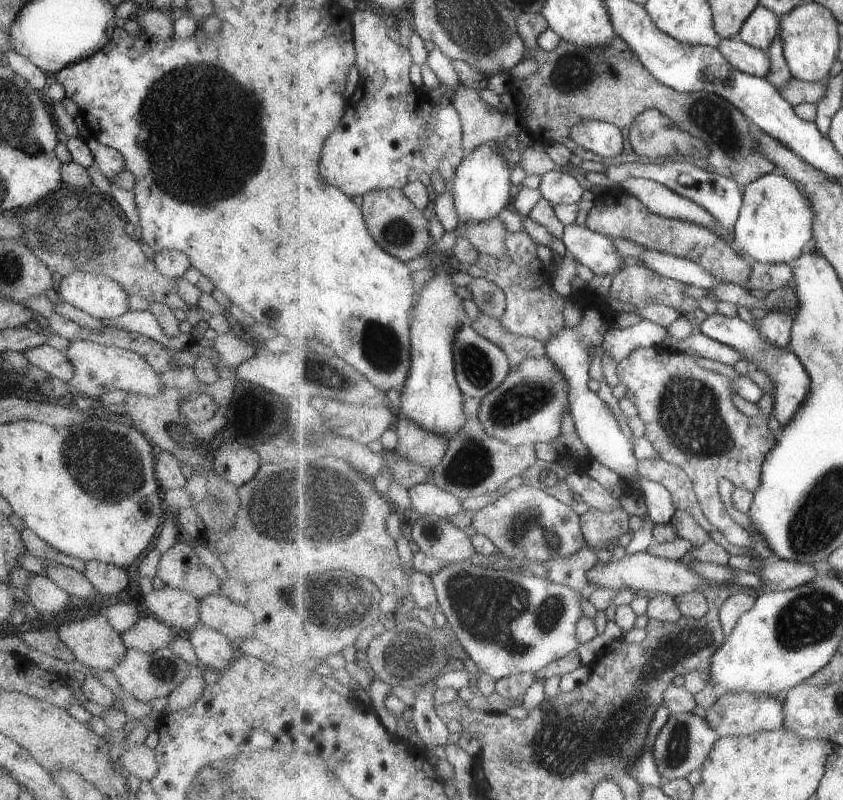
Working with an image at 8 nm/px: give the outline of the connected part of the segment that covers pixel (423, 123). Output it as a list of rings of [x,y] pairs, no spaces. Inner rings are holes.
[[[355,8],[352,16],[353,21],[355,21],[355,46],[358,51],[356,66],[359,70],[360,81],[357,89],[353,93],[353,99],[350,99],[348,103],[346,116],[342,118],[342,121],[339,123],[338,128],[335,129],[335,132],[331,133],[330,137],[327,138],[327,146],[325,146],[325,150],[323,150],[323,162],[321,162],[323,176],[327,178],[327,182],[331,182],[333,186],[339,186],[339,188],[349,196],[364,196],[372,190],[403,189],[404,186],[407,186],[407,182],[409,182],[407,176],[409,176],[411,170],[425,172],[429,175],[437,170],[443,181],[446,181],[447,183],[453,181],[457,174],[458,166],[462,164],[463,159],[467,155],[463,144],[464,126],[459,109],[452,102],[441,104],[439,102],[434,102],[434,100],[432,101],[424,91],[424,87],[417,87],[415,84],[411,83],[409,72],[411,72],[411,66],[413,66],[414,63],[411,51],[408,46],[400,44],[398,38],[394,35],[391,28],[387,28],[385,20],[383,20],[379,14],[375,14],[375,12],[371,12],[371,10],[360,10]]]

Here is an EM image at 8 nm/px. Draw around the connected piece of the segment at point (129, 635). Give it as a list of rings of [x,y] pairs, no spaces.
[[[145,616],[138,618],[131,628],[120,632],[120,637],[127,649],[134,648],[151,654],[157,649],[165,648],[177,636],[175,633],[159,619]]]

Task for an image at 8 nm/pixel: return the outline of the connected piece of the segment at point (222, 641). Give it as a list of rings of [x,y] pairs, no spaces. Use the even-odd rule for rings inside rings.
[[[195,626],[188,640],[202,669],[222,672],[237,655],[234,644],[224,634],[209,627]]]

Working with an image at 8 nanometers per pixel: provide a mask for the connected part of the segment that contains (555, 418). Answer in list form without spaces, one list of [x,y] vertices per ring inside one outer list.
[[[548,356],[540,359],[526,358],[521,365],[512,369],[509,376],[493,392],[482,398],[482,405],[475,418],[479,419],[485,430],[495,438],[513,446],[538,445],[550,443],[562,431],[564,412],[569,409],[569,383],[567,371],[559,368]]]

